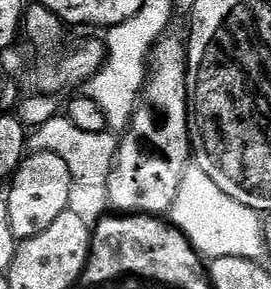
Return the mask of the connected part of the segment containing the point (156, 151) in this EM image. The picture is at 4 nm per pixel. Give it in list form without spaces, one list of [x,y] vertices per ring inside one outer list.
[[[167,33],[152,48],[152,74],[144,88],[144,94],[133,112],[132,118],[121,136],[118,155],[114,158],[114,170],[106,182],[104,194],[110,198],[115,212],[123,215],[165,216],[174,207],[182,178],[191,166],[190,139],[192,143],[192,111],[188,106],[187,40],[175,33]]]

